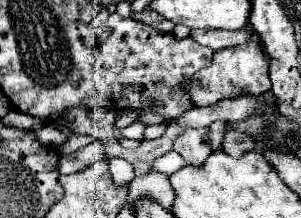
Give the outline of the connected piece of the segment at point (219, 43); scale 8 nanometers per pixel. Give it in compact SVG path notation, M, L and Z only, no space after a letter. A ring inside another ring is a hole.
M247 28L239 30L239 32L223 32L223 30L191 30L191 38L195 38L199 44L203 46L211 46L213 50L221 50L221 48L233 48L233 46L241 46L247 44L251 40L253 32L249 32Z

